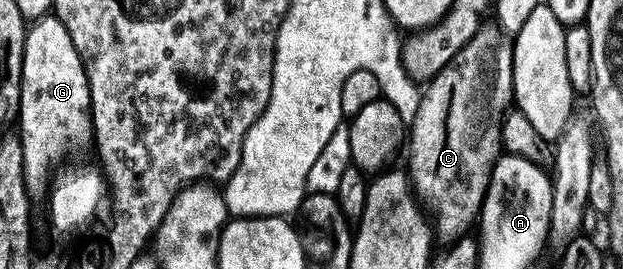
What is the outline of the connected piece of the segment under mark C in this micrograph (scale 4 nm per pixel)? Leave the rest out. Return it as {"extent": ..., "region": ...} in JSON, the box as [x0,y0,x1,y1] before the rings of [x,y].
{"extent":[408,24,514,243],"region":[[[483,24],[481,28],[475,31],[469,42],[463,46],[462,50],[451,59],[449,63],[439,73],[428,81],[422,94],[422,102],[416,111],[413,121],[408,125],[408,149],[410,145],[410,169],[408,168],[408,176],[417,200],[421,202],[427,210],[428,208],[434,212],[434,229],[433,232],[446,240],[446,243],[453,242],[455,239],[463,236],[467,232],[466,229],[475,224],[482,212],[482,200],[486,197],[486,188],[490,182],[490,172],[494,170],[494,165],[497,163],[500,156],[500,150],[503,148],[502,130],[500,122],[504,114],[511,108],[514,99],[514,80],[512,79],[512,67],[514,66],[514,42],[506,33],[499,28],[497,24]]]}

